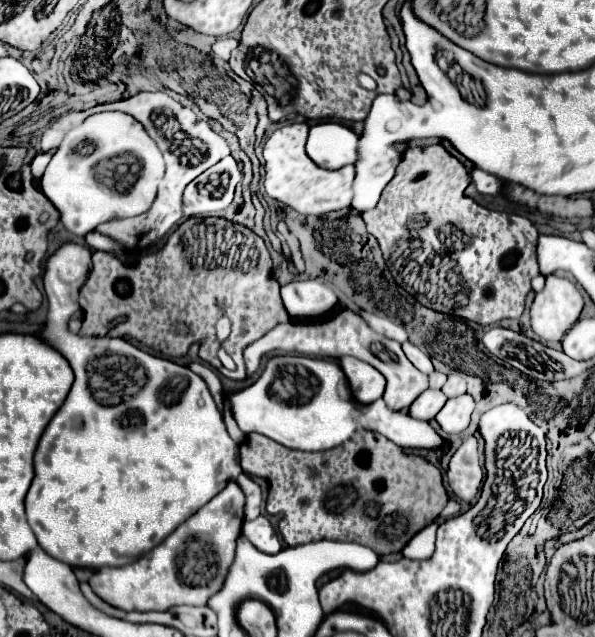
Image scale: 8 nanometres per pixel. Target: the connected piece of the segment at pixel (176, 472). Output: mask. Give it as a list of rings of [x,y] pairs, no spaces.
[[[63,244],[49,258],[43,276],[49,310],[37,336],[65,356],[75,372],[75,382],[39,440],[33,459],[35,476],[25,498],[27,520],[39,546],[73,568],[123,566],[141,558],[243,472],[237,444],[227,434],[203,378],[187,366],[151,356],[123,338],[83,338],[69,332],[67,322],[79,306],[79,290],[87,282],[89,270],[91,250]]]

